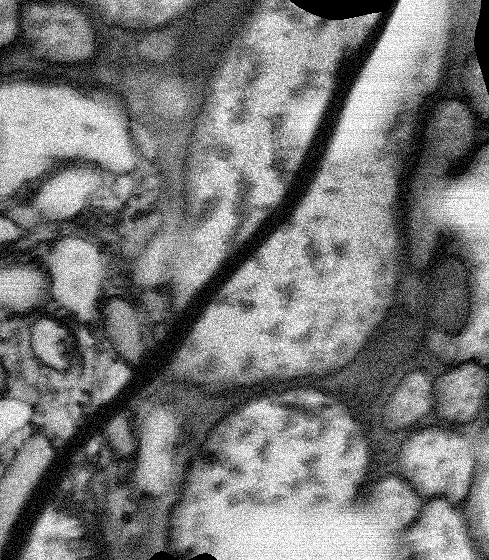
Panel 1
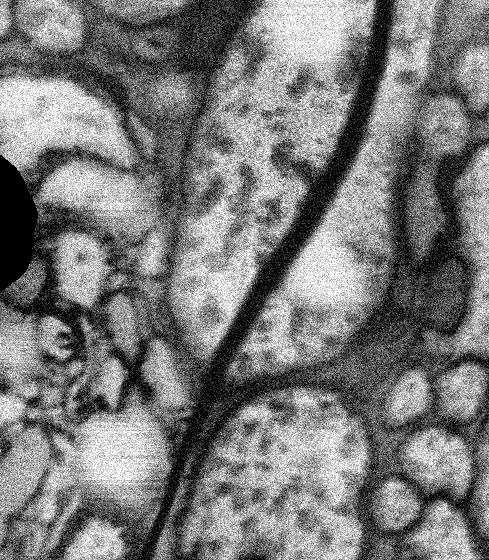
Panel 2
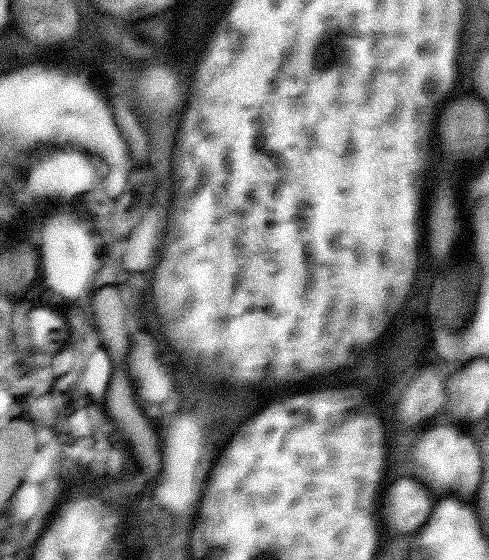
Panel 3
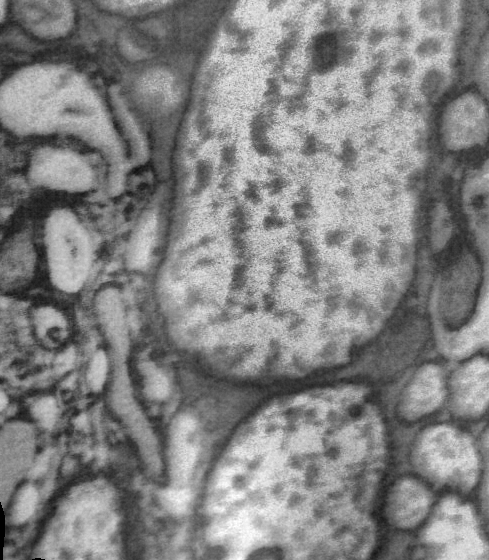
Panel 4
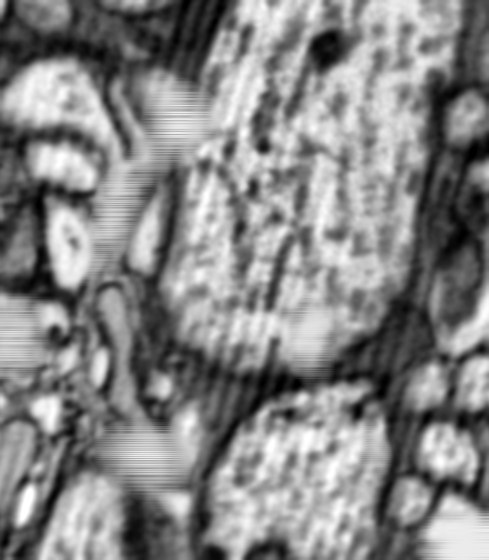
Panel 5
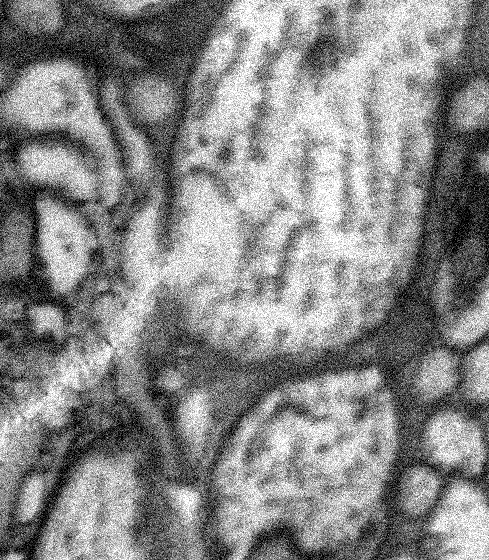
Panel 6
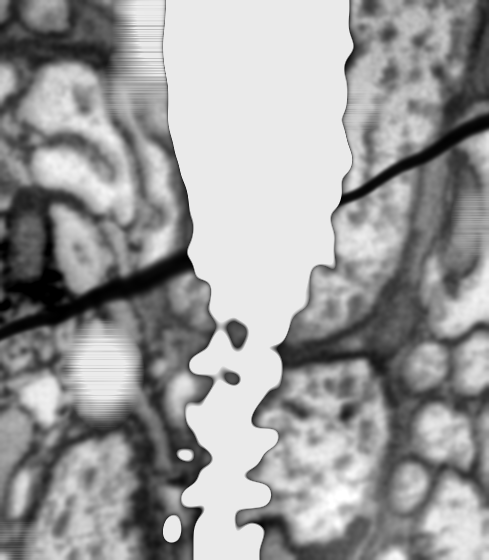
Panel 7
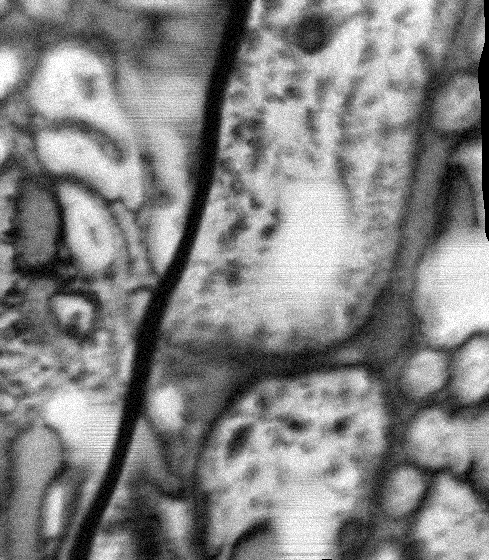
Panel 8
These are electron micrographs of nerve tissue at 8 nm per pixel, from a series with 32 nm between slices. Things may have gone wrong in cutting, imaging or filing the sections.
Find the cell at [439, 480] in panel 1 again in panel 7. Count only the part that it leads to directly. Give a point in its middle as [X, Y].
[442, 433]

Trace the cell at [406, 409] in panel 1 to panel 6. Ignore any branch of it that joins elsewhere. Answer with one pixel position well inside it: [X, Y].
[438, 377]

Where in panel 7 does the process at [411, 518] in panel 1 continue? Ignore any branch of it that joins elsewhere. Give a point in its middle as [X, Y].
[407, 490]

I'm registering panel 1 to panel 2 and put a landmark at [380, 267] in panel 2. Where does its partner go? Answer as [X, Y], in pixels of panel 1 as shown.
[386, 264]

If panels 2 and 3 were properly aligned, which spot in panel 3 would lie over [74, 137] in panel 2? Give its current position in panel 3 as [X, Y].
[66, 134]

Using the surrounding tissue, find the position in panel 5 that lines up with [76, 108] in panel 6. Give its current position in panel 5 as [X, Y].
[83, 101]

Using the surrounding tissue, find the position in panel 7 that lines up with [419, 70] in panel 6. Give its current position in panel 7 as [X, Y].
[420, 97]

